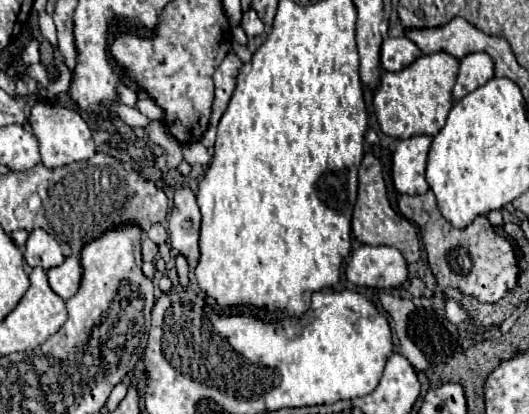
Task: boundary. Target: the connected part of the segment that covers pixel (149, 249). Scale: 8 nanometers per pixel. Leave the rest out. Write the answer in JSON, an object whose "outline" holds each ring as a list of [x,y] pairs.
{"outline":[[[144,235],[144,237],[142,237],[142,259],[144,259],[144,261],[152,261],[152,259],[156,257],[156,253],[158,253],[158,245],[152,243],[152,241]]]}

